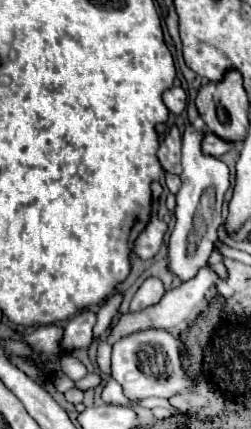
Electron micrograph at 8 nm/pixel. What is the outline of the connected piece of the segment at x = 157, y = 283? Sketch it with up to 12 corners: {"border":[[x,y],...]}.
{"border":[[148,277],[130,309],[138,311],[158,303],[164,285],[158,277]]}

